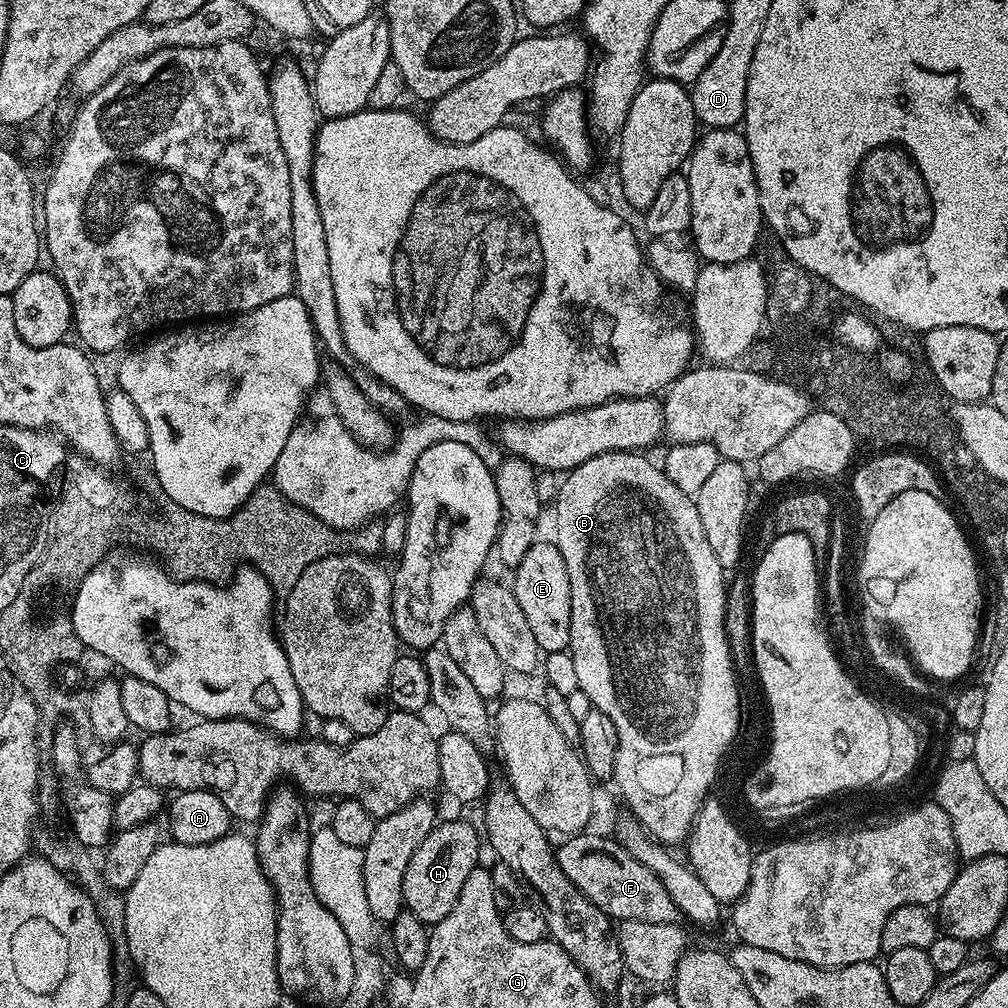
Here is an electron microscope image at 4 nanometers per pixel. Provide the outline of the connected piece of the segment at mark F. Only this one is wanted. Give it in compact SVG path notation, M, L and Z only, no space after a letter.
M572 834L564 845L555 849L558 866L613 921L637 920L638 922L658 922L674 924L681 919L681 914L670 902L670 894L662 886L662 882L642 862L638 862L614 838L608 840L604 836L588 836L589 834Z

